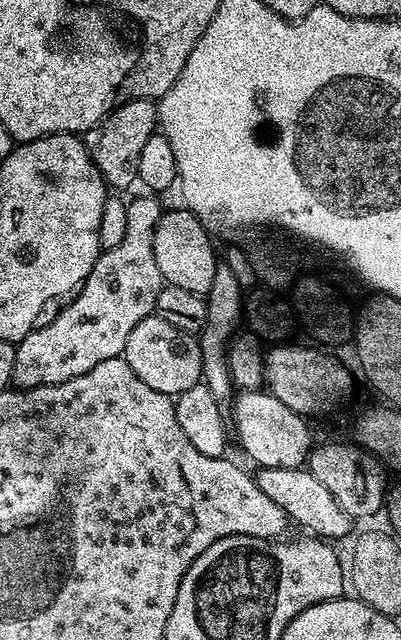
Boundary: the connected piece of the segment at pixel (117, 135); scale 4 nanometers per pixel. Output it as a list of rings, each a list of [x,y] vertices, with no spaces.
[[[135,99],[113,107],[110,114],[100,122],[99,127],[92,127],[83,132],[84,147],[90,153],[94,165],[102,173],[109,188],[128,187],[138,179],[138,157],[146,141],[158,131],[158,107],[153,100]]]

